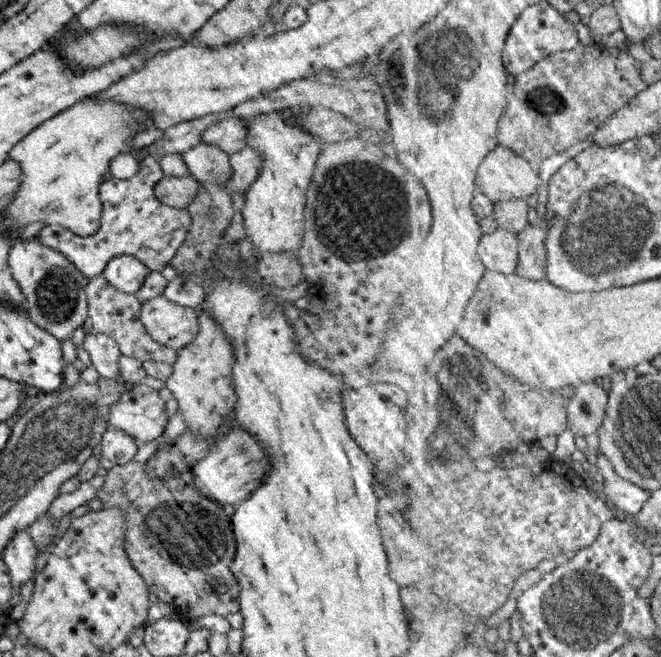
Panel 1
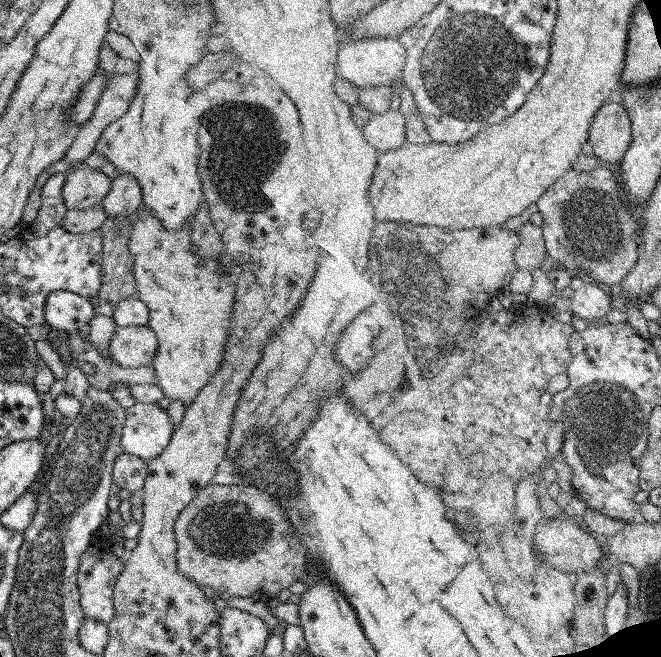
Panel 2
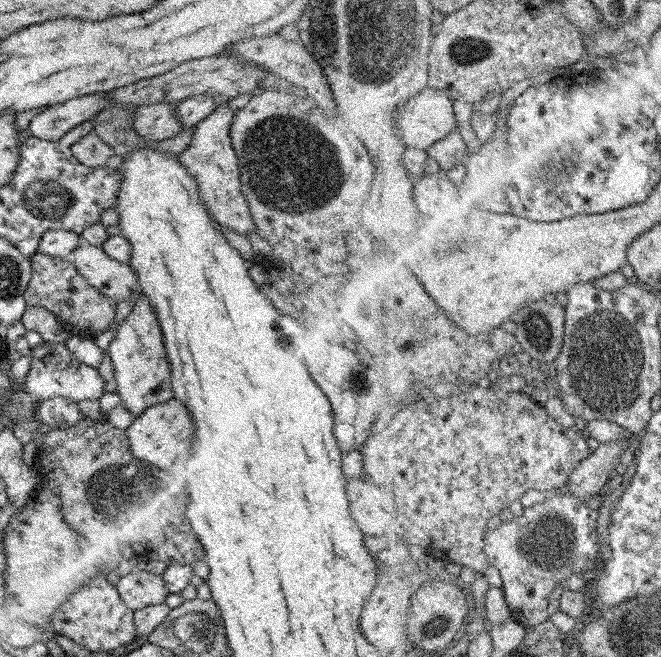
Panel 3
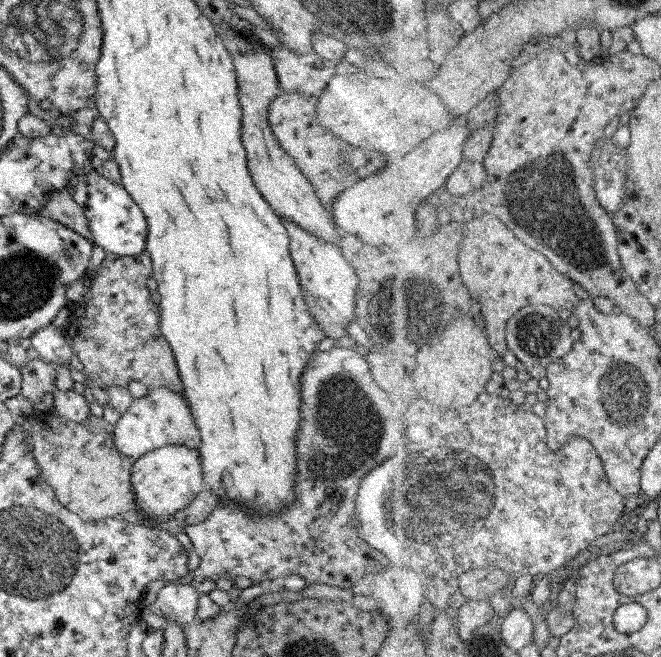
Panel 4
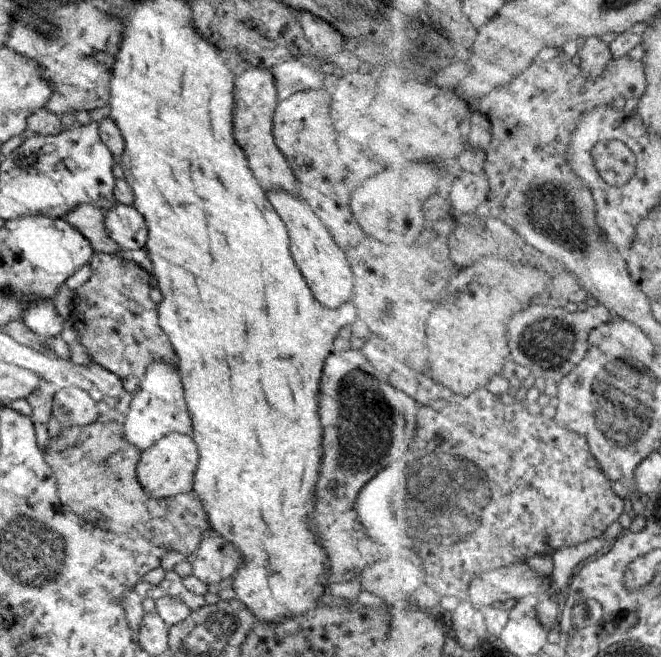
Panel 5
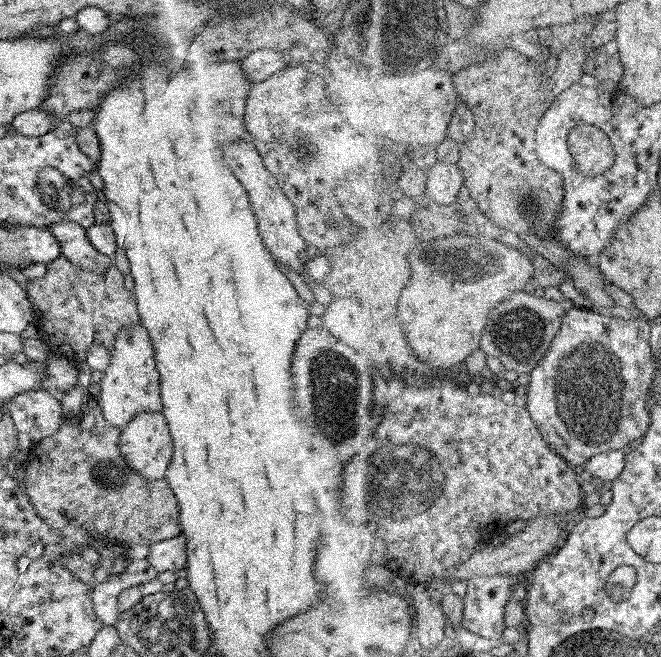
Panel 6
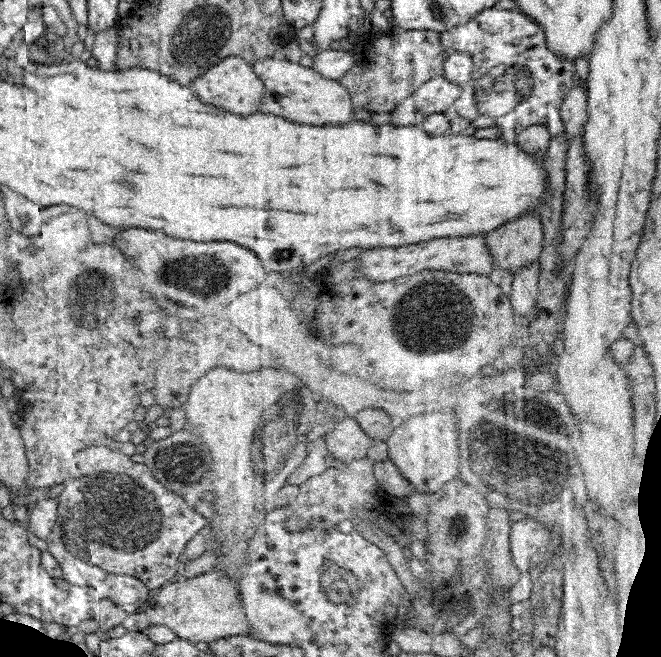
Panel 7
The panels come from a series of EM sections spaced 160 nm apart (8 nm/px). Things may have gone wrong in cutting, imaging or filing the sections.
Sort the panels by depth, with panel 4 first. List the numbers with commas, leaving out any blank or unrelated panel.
4, 5, 6, 7, 3, 1, 2

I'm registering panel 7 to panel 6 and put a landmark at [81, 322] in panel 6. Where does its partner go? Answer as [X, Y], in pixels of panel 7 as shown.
[374, 68]

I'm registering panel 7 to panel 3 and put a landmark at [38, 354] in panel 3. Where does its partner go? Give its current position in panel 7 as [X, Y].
[363, 17]

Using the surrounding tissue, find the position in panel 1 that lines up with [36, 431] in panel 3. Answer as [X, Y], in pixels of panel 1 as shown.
[87, 466]

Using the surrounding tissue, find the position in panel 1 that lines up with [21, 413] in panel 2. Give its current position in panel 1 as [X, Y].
[46, 344]

